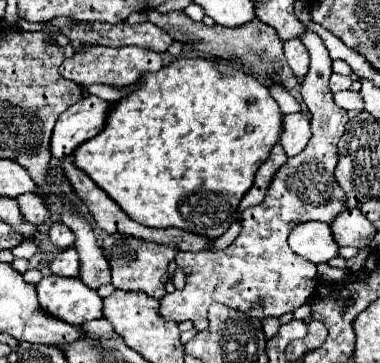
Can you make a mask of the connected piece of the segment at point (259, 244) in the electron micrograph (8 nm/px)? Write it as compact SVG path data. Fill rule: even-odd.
M306 28L300 34L300 40L310 52L310 68L302 82L302 100L312 114L312 138L300 154L288 158L286 164L278 168L266 190L264 202L242 212L242 230L228 248L214 252L176 254L174 262L178 270L190 268L190 274L186 276L186 284L182 290L174 290L160 298L160 314L164 318L170 318L174 322L190 320L194 322L196 330L204 330L208 326L206 310L214 302L238 308L254 318L278 318L284 312L294 312L316 292L316 286L320 282L316 264L294 254L288 246L288 236L298 224L310 220L330 224L336 214L346 210L344 192L336 186L332 172L338 162L336 144L344 134L348 114L332 100L332 92L328 88L332 58L322 38Z

